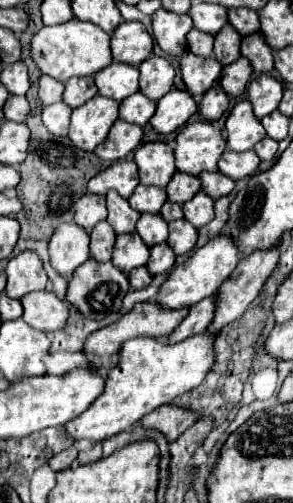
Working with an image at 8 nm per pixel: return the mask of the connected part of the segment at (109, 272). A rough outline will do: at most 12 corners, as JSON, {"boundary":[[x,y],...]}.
{"boundary":[[87,260],[67,300],[87,318],[119,312],[129,290],[113,262]]}

